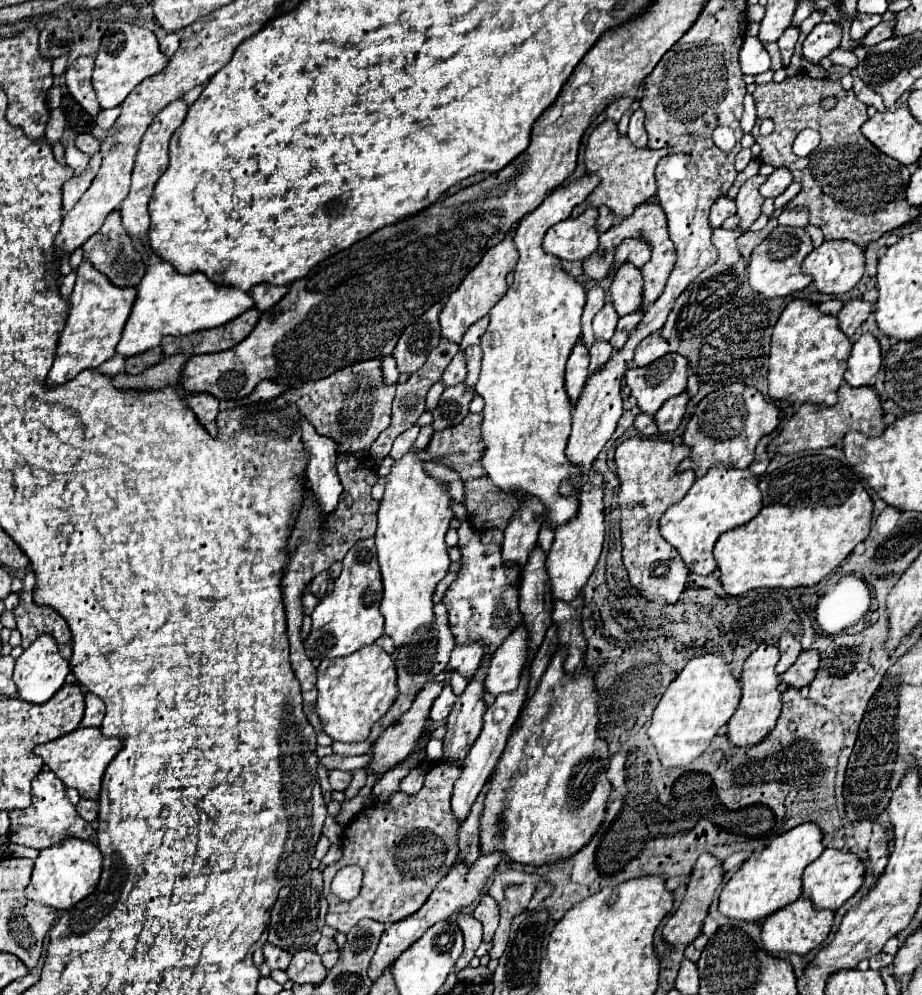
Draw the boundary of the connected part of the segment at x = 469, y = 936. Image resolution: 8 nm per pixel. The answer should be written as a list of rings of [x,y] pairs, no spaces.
[[[460,915],[458,925],[464,933],[464,953],[460,955],[460,959],[456,963],[456,971],[462,971],[464,967],[470,965],[470,961],[474,957],[474,951],[482,943],[482,925],[472,915]]]

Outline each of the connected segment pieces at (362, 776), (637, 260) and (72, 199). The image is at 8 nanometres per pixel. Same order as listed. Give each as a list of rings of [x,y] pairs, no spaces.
[[[364,769],[352,771],[352,783],[350,783],[350,785],[348,785],[348,789],[344,791],[344,793],[346,793],[346,799],[354,797],[354,795],[364,787],[364,783],[366,783],[366,773],[364,773]]]
[[[628,237],[624,239],[618,249],[616,249],[616,259],[614,259],[614,269],[624,263],[624,261],[630,261],[634,263],[636,267],[642,267],[646,261],[650,259],[650,247],[648,247],[648,241],[646,239],[640,239],[640,237]]]
[[[94,153],[88,167],[80,175],[76,175],[64,183],[64,187],[62,187],[62,197],[64,197],[62,209],[64,211],[70,211],[76,205],[76,201],[84,195],[84,191],[90,187],[90,183],[94,181],[94,177],[98,173],[98,167],[100,167],[100,153]]]

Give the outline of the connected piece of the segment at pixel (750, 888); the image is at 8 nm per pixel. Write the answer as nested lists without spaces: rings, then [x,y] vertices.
[[[802,823],[792,831],[774,837],[768,847],[764,847],[760,853],[752,853],[728,879],[718,899],[718,911],[730,919],[762,921],[774,911],[790,905],[790,901],[796,901],[802,895],[804,867],[818,859],[822,851],[822,831],[814,823]]]

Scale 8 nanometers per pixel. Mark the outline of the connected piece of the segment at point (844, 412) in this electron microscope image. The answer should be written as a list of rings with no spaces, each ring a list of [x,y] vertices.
[[[842,385],[838,389],[838,403],[832,407],[814,407],[810,403],[802,405],[792,419],[784,425],[784,429],[770,441],[768,445],[768,453],[770,455],[790,455],[790,453],[798,453],[798,451],[806,451],[806,449],[824,449],[824,447],[832,447],[836,443],[840,443],[840,439],[850,431],[856,429],[868,437],[878,437],[884,431],[884,421],[882,421],[882,407],[880,407],[880,399],[874,393],[874,389],[870,387],[850,387],[850,385]]]

